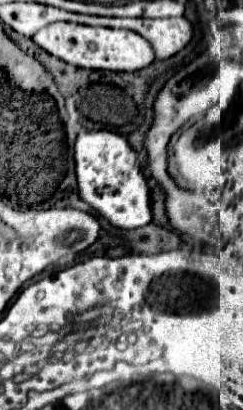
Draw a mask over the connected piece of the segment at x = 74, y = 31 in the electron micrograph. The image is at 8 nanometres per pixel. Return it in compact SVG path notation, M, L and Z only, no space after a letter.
M54 22L42 28L40 32L36 32L32 40L48 54L78 68L90 68L90 70L138 72L156 60L150 42L132 30L112 30L112 28L94 28L72 22Z

